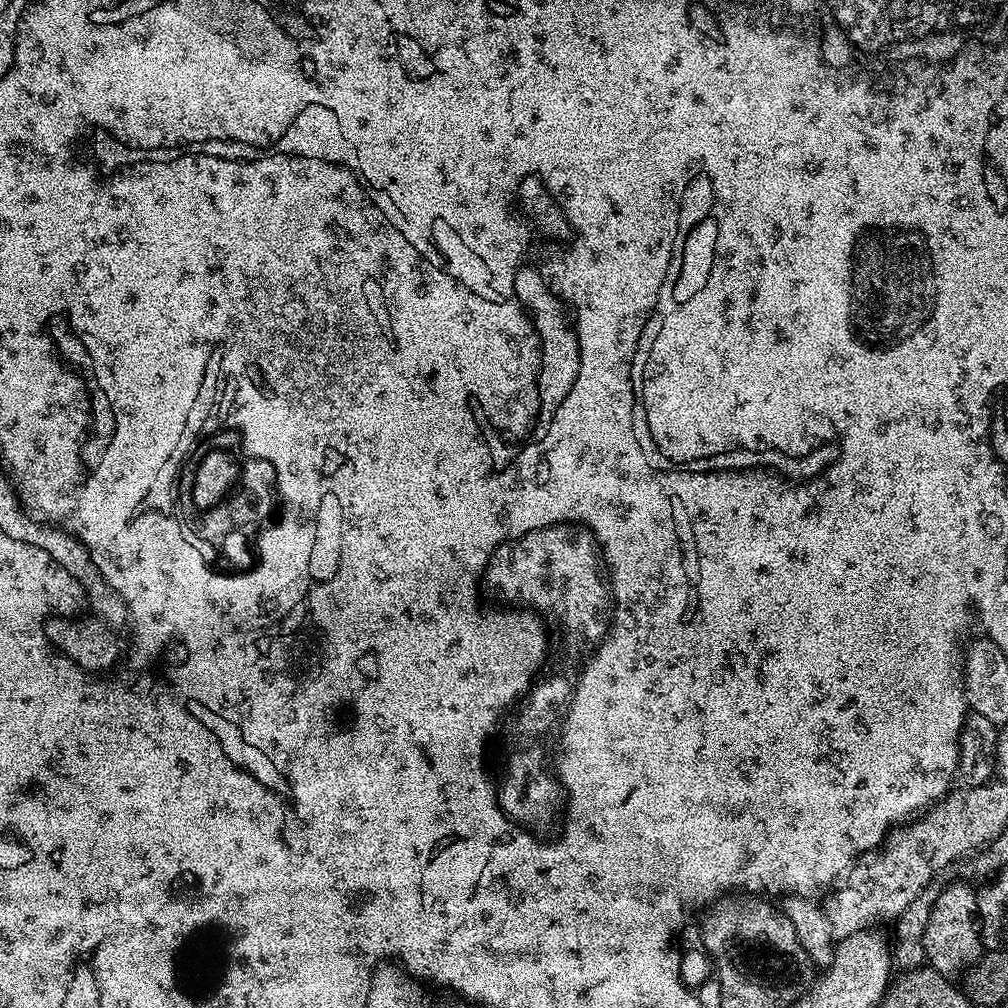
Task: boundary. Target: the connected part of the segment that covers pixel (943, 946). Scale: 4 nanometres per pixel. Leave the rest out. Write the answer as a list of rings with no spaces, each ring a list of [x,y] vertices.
[[[948,884],[939,893],[935,893],[932,902],[932,913],[924,931],[924,958],[935,971],[943,974],[950,972],[963,973],[972,967],[982,956],[982,925],[980,923],[980,907],[976,901],[977,889],[968,884]]]

